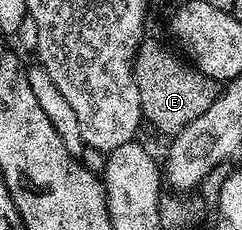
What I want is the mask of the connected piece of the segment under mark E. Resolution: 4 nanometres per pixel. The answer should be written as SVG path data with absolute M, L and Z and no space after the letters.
M145 41L141 43L140 50L136 53L136 61L132 65L138 85L141 116L147 122L149 119L166 137L179 134L186 129L186 125L190 125L190 121L202 117L202 113L210 109L218 94L217 80L206 77L191 62L177 55L163 51L156 43Z

